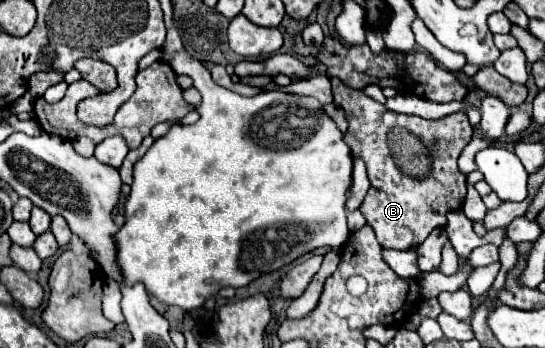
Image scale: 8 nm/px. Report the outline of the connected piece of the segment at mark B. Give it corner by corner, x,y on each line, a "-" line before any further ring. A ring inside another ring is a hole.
331,77
331,83
333,83
333,103
345,111
349,121
349,131
345,133
347,135
345,141
351,147
353,157
359,155
367,165
367,177
371,181
371,187
363,199
361,213
367,219
367,223
373,227
381,247
407,251
411,243
423,243
433,229
445,229
447,213
459,211
467,195
467,175
463,175
457,167
457,159
463,147
471,141
471,125
467,115
461,111
431,121
415,115
395,113
395,125
413,131
417,137
421,137
423,143
427,143
427,147
435,147
433,145
435,141
441,145
437,167
431,167
431,175
419,181
403,175
391,157
389,141
387,141
389,127
385,123
387,109
381,103
367,97
361,89
349,89
343,81
335,77

